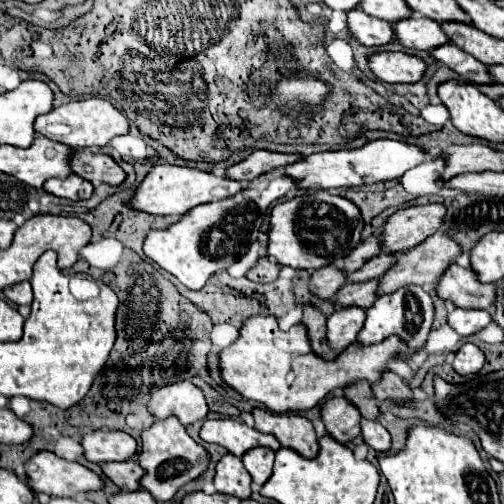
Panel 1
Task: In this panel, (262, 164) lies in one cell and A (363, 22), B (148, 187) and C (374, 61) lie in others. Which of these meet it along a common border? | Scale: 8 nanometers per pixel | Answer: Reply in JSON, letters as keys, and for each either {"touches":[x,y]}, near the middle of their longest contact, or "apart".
{"A":"apart","B":{"touches":[235,179]},"C":"apart"}

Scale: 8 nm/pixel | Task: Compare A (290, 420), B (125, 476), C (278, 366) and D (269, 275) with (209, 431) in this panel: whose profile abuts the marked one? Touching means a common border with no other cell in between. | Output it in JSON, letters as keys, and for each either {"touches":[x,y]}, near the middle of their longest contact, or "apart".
{"A":{"touches":[268,433]},"B":"apart","C":"apart","D":"apart"}

